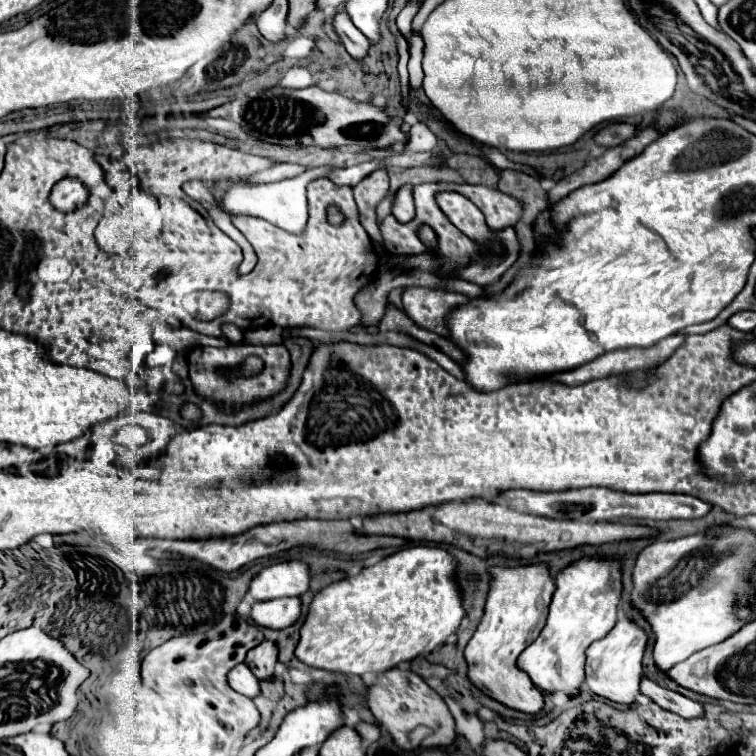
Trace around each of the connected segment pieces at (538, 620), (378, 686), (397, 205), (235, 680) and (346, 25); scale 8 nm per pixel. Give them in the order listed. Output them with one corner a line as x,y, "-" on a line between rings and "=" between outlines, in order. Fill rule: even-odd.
546,562
514,568
492,566
488,572
490,592
486,600
486,612
464,650
464,656
468,660
468,678
474,686
478,686
494,700
528,714
536,714
544,706
544,698
540,690
532,686
528,674
516,666
516,660
544,628
548,606
556,590
554,576
550,574
550,566
=
392,668
388,678
380,678
376,684
368,688
368,708
372,710
378,726
386,730
392,738
394,744
402,750
410,750
410,742
406,734
416,726
416,724
430,724
434,730
434,748
448,748
456,742
456,730
454,730
454,716
444,702
444,698
434,692
418,674
410,670
398,670
=
404,184
395,194
392,206
392,215
400,222
406,223
415,216
415,204
413,199
412,184
-
410,198
410,200
408,200
=
244,662
238,664
238,666
234,666
228,672
228,684
236,692
240,692
240,694
244,694
248,698
254,698
254,696
260,694
260,680
252,674
252,670
248,670
248,666
=
340,12
336,18
334,18
334,28
336,32
340,34
340,40
344,44
344,48
348,50
348,54
356,60
360,58
366,58
368,56
368,50
370,50
370,40
364,38
364,34
352,24
350,16
346,12

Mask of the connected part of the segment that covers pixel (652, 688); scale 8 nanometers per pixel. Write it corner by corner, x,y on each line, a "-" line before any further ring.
642,676
640,682
640,692
644,696
648,696
652,702
656,702
658,706
662,706
664,710
670,710
670,712
676,712
684,718
696,718
696,716
702,716
704,710
698,702
678,694
678,692
672,692
668,688
662,688
660,684
656,684
654,680
650,680
648,676

